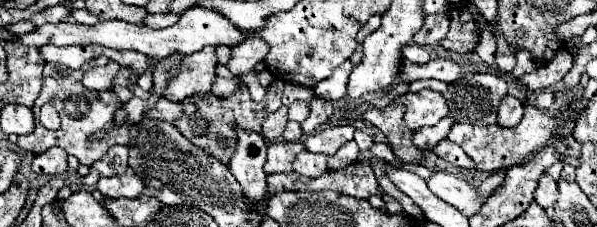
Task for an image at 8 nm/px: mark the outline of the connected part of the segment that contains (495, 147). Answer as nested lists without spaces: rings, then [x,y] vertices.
[[[528,105],[522,121],[516,127],[490,125],[490,127],[482,129],[482,127],[474,127],[474,125],[466,125],[466,123],[454,123],[448,133],[448,139],[458,143],[464,149],[464,153],[474,161],[476,169],[498,171],[498,169],[518,165],[530,155],[536,155],[540,149],[544,149],[550,143],[554,129],[556,129],[556,123],[552,121],[552,117],[548,117],[544,111],[536,109],[534,105]]]

